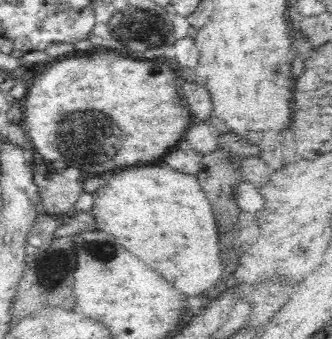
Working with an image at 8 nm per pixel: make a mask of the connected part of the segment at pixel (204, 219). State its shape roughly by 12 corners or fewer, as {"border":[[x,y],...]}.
{"border":[[153,163],[93,193],[97,228],[194,296],[224,266],[198,177]]}

